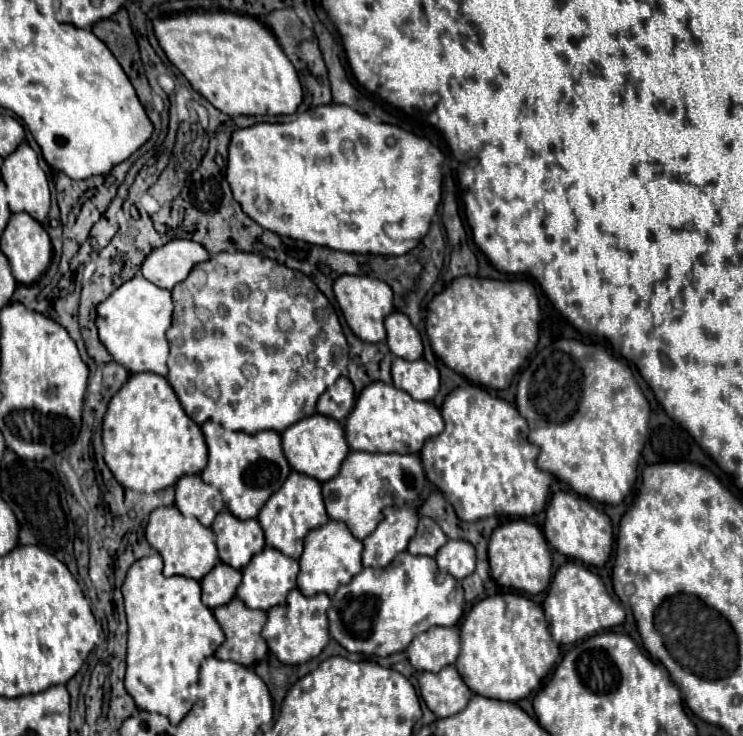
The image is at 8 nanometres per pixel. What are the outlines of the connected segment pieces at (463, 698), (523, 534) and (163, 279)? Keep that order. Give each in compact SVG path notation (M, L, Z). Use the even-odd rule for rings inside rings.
M448 665L438 673L420 673L418 687L422 699L436 717L450 717L462 711L472 697L470 687L462 681L454 665Z
M510 519L494 529L488 543L488 561L491 577L502 587L536 595L546 591L551 583L552 555L546 537L524 519Z
M172 239L162 247L152 249L144 263L142 275L158 287L172 289L176 283L184 281L190 269L208 259L208 251L190 239Z

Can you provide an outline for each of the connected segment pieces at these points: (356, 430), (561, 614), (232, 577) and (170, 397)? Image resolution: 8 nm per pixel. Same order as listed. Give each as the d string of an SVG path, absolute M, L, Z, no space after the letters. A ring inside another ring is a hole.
M366 385L344 423L346 441L350 449L370 453L420 453L424 441L428 437L438 435L442 429L444 421L434 403L414 401L408 393L402 393L402 389L394 385Z
M566 561L552 579L548 595L542 603L550 633L556 643L570 645L582 637L590 637L602 629L612 629L624 621L624 607L620 601L608 595L602 579L586 565Z
M218 563L202 581L202 601L206 607L214 609L218 605L228 603L236 595L236 587L240 585L242 573L226 563Z
M132 373L130 381L110 399L102 441L112 475L122 487L140 493L166 489L186 473L200 473L208 457L200 427L186 415L168 379L156 373Z

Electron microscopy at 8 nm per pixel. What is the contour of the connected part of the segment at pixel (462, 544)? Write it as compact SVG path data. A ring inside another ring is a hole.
M448 539L436 553L436 563L442 575L452 575L454 579L468 577L476 567L474 547L462 539Z

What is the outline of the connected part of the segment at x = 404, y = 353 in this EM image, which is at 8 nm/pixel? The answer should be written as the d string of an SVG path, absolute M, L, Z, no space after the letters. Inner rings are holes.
M400 311L390 313L384 323L386 323L386 343L396 357L406 357L408 361L422 357L420 333L404 313Z

